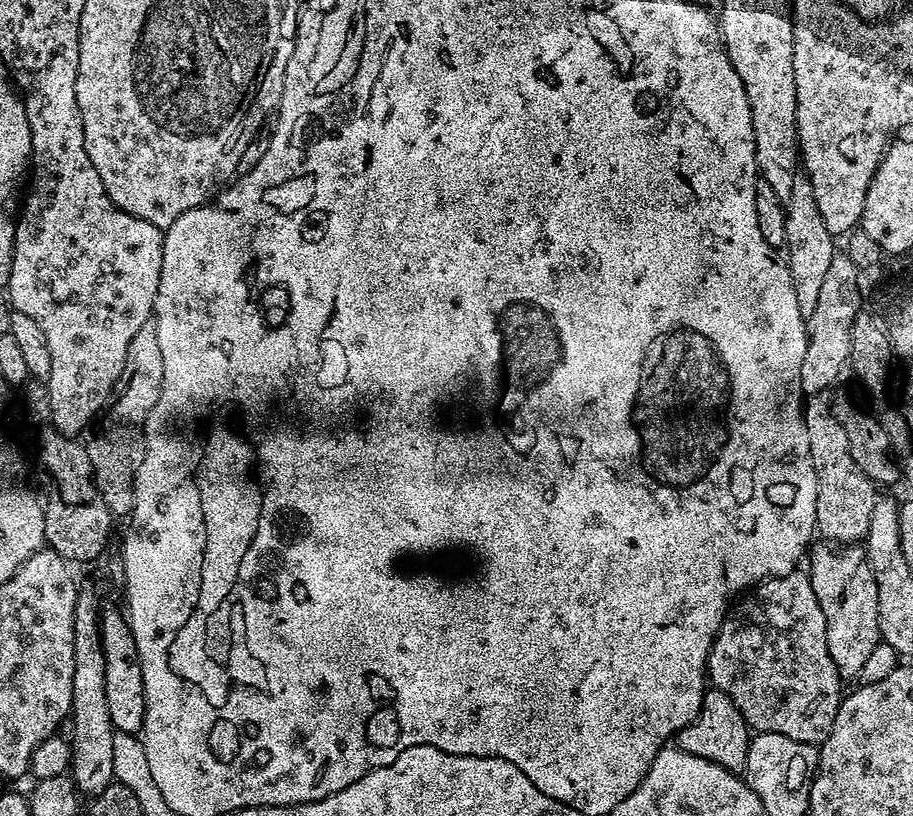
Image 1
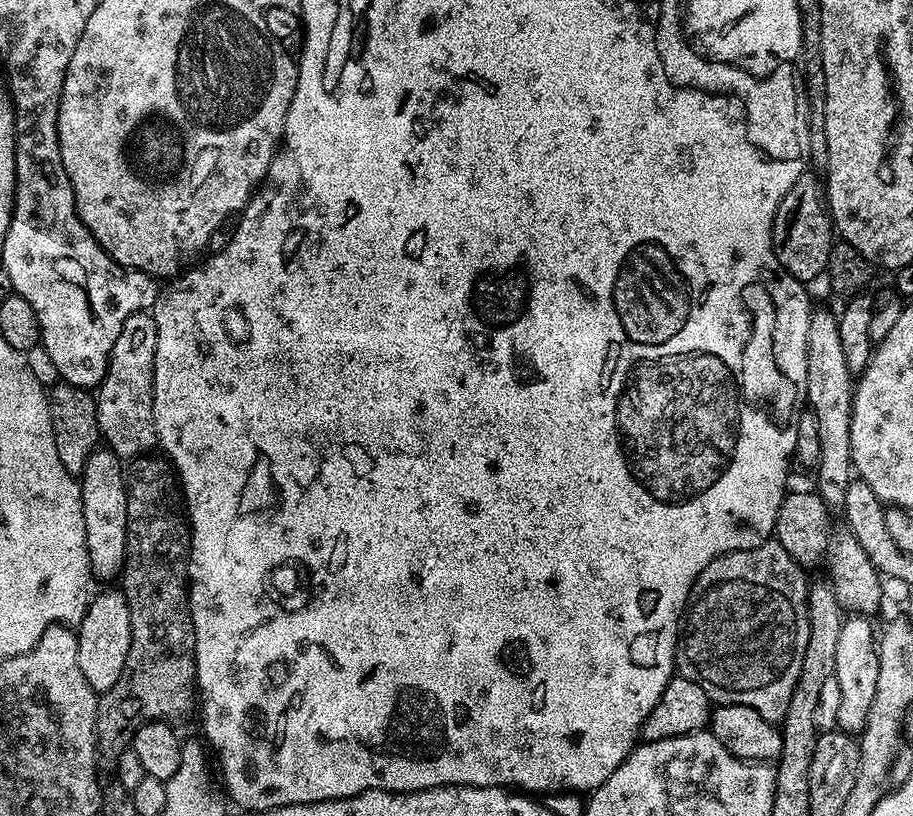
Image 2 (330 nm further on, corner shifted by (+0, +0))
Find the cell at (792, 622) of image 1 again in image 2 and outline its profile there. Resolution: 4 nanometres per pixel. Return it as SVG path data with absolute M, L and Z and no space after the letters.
M765 542L750 550L741 552L727 552L725 556L720 556L696 579L696 584L692 588L692 597L686 609L686 615L682 620L682 635L678 640L678 672L679 675L690 678L706 690L709 700L717 705L721 704L741 704L750 706L762 714L770 723L779 725L786 714L786 706L790 706L790 694L794 694L794 686L798 682L798 670L802 670L802 654L806 654L806 642L810 642L810 622L808 621L808 585L809 577L804 577L805 569L797 564L796 559L781 544L775 542Z

